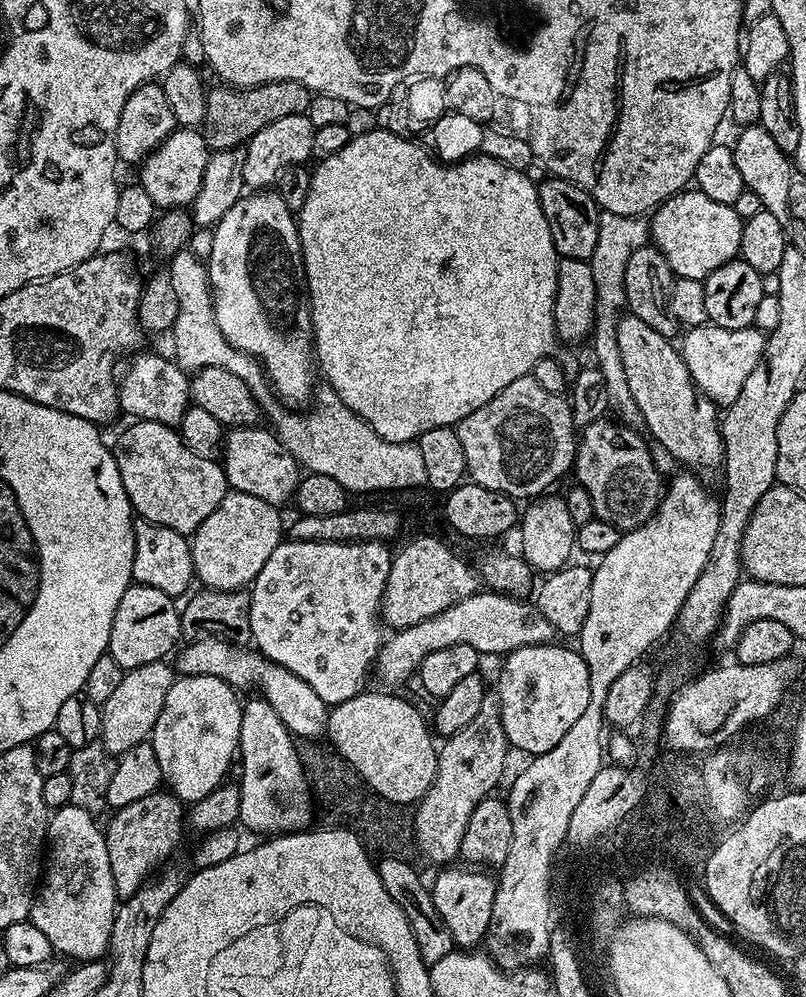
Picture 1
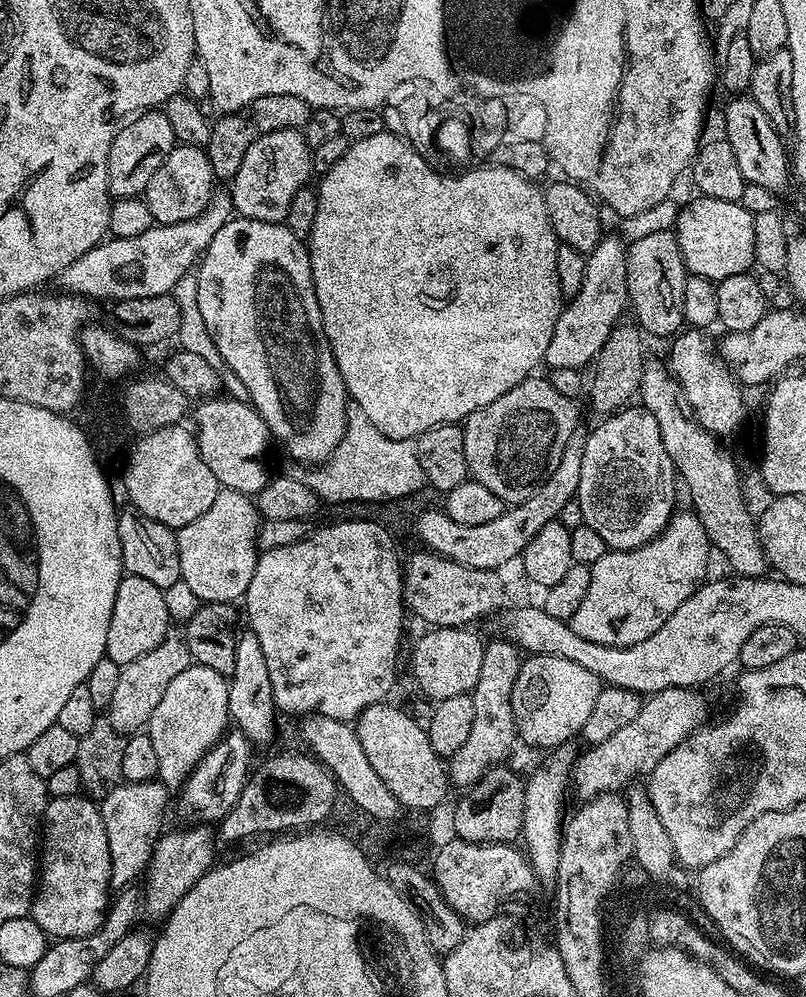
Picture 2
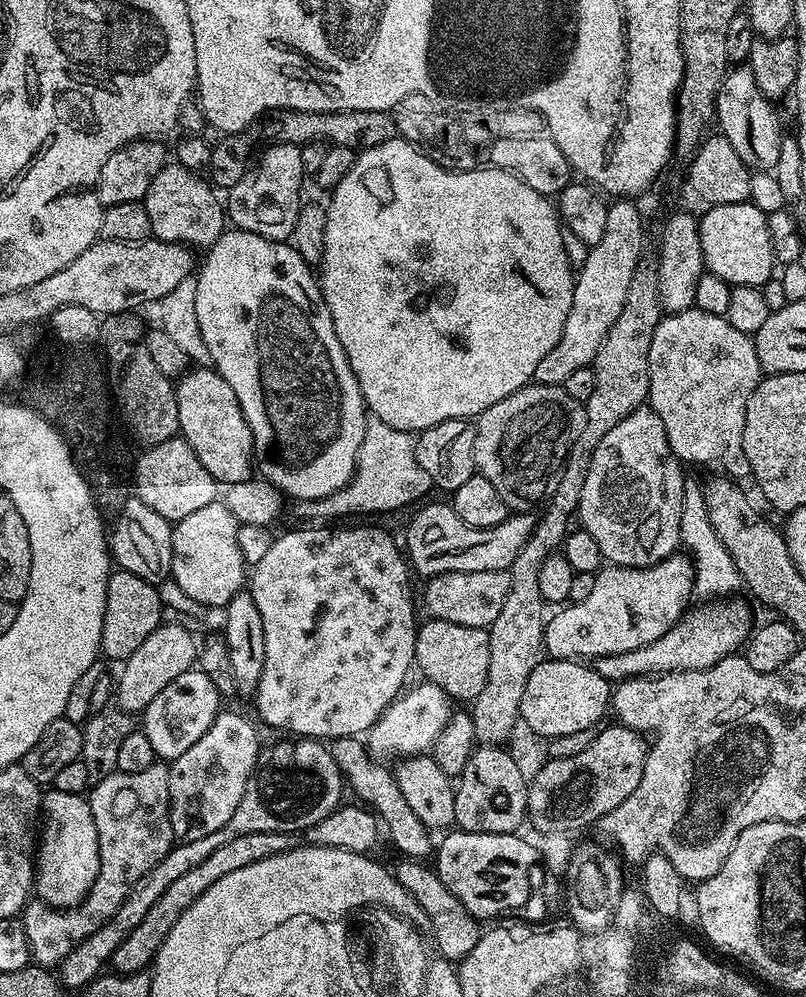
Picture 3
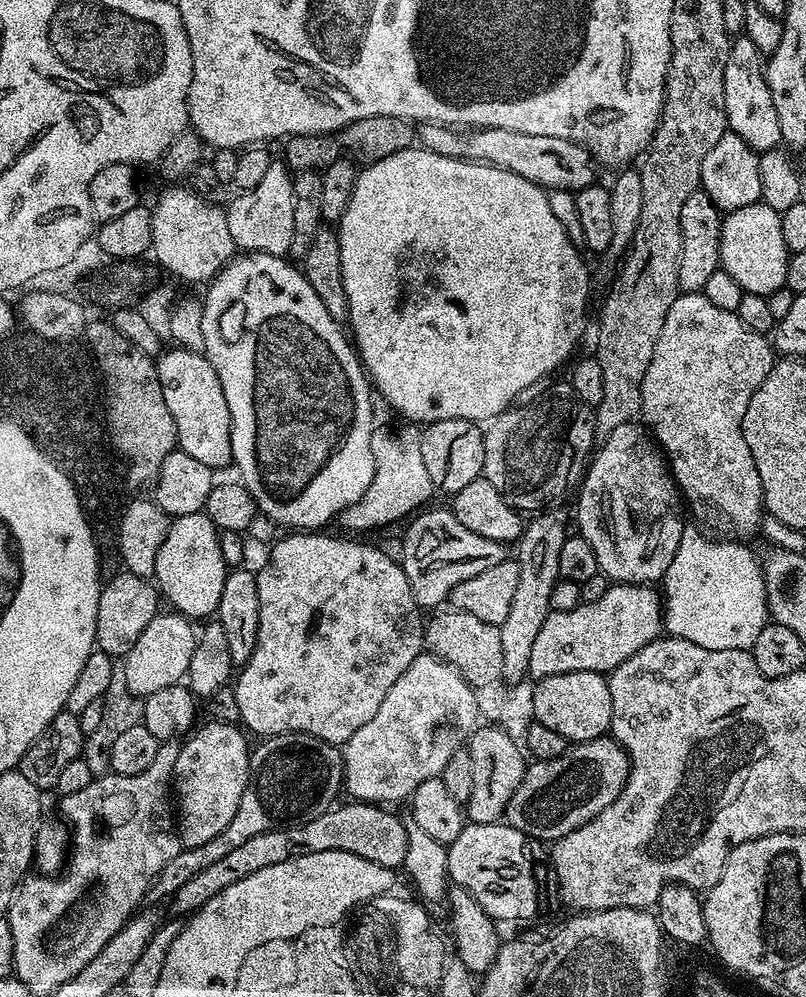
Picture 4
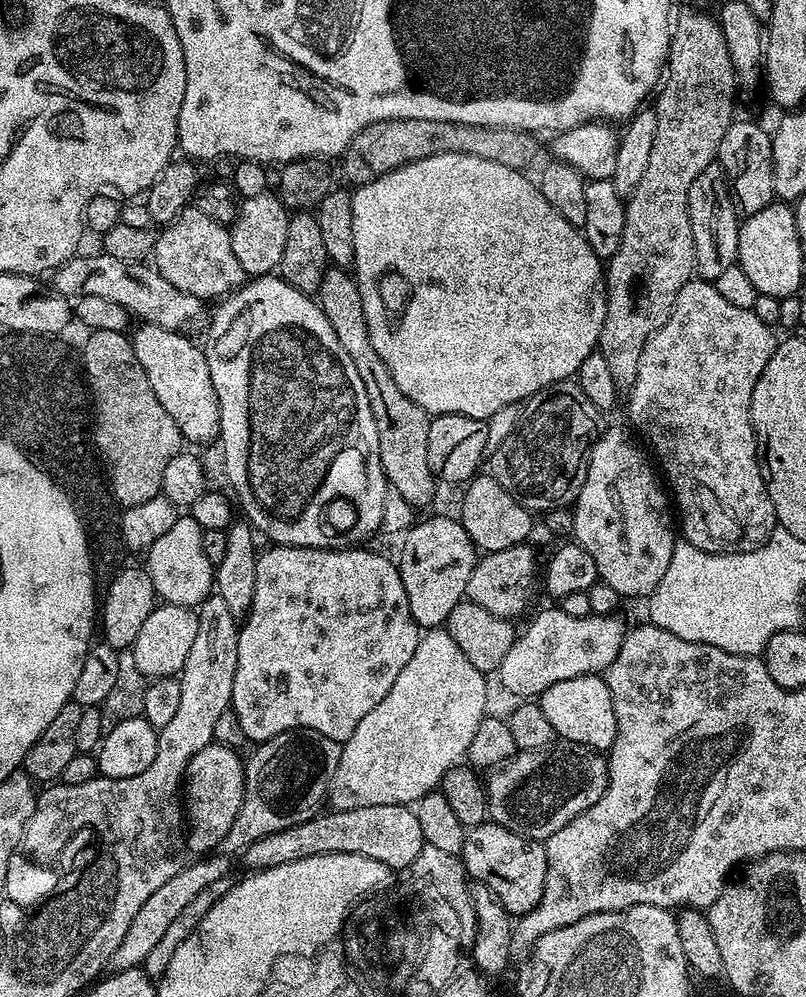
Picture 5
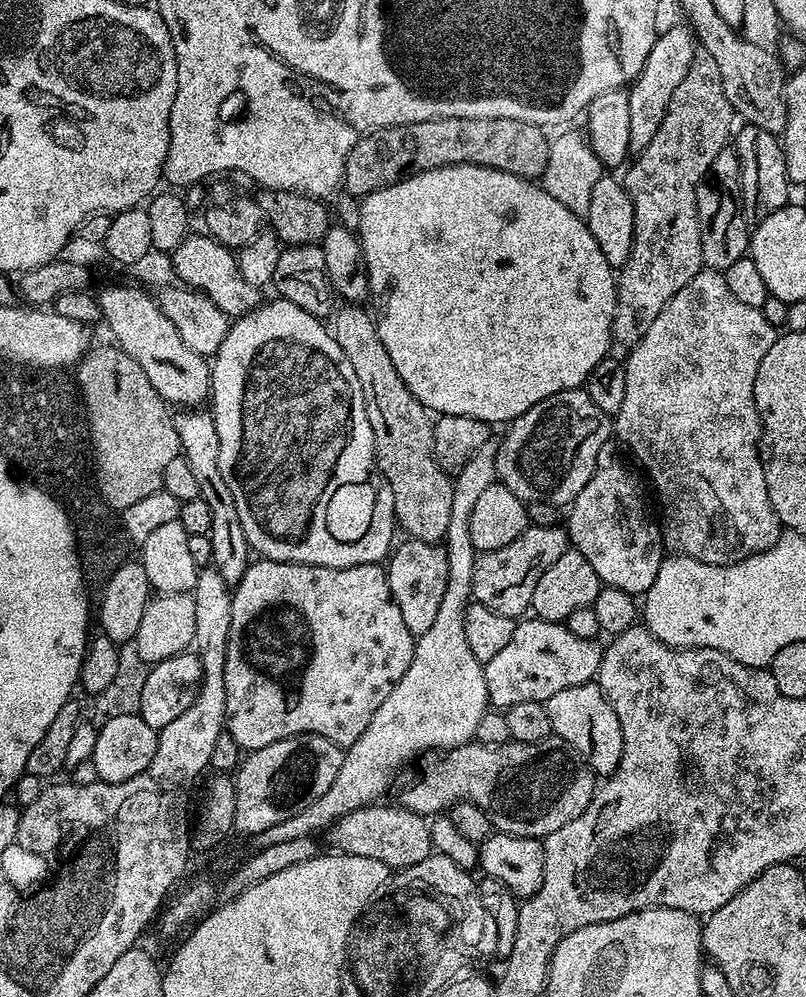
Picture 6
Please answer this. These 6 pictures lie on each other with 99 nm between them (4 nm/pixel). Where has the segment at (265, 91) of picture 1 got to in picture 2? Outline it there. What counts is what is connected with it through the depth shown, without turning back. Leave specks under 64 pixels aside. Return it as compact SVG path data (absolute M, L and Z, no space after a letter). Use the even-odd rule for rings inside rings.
M270 94L266 98L258 98L247 109L246 114L224 114L220 121L211 125L209 142L206 147L213 177L217 181L231 181L234 174L238 174L238 166L242 166L242 158L246 158L246 150L262 138L262 134L274 134L274 130L287 128L304 129L313 109L302 98L294 98L294 94Z

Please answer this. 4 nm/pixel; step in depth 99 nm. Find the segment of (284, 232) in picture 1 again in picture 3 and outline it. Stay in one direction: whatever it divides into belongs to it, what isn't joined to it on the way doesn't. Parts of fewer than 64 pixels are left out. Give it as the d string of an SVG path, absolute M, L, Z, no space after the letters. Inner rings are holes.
M235 226L229 227L203 253L204 265L199 265L195 273L198 295L194 306L198 313L198 330L202 330L202 339L206 341L206 350L210 350L211 367L218 375L230 382L230 390L234 390L234 398L238 398L238 406L242 406L242 414L246 418L252 440L252 459L257 473L275 486L285 498L292 502L305 500L321 500L344 488L356 472L356 459L362 446L364 431L370 416L364 407L362 390L358 386L358 378L354 378L354 370L350 370L350 362L342 350L342 342L338 342L338 334L334 334L334 322L330 318L330 310L320 293L320 285L313 269L294 250L291 243L282 240L262 238L262 234L250 234Z

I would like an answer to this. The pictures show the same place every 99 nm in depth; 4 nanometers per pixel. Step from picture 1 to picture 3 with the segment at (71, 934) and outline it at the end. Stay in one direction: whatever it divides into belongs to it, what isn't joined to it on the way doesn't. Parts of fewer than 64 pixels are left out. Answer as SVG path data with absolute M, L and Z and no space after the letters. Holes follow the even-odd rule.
M47 789L41 795L40 831L34 854L33 883L37 897L57 910L76 907L94 884L100 865L97 827L82 794Z

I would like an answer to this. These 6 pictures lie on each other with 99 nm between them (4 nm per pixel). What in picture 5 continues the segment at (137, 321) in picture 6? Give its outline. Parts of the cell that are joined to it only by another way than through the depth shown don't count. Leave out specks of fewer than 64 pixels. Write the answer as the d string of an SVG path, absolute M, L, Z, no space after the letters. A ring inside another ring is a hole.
M141 323L139 325L140 329L136 333L133 331L131 333L130 339L132 345L134 346L134 354L138 358L138 362L142 366L142 370L146 370L146 378L150 378L150 387L154 390L154 398L158 398L158 402L162 402L162 406L166 410L166 414L170 414L170 418L174 418L174 422L178 422L178 430L180 431L181 437L185 441L188 440L192 444L208 444L217 439L220 434L220 411L218 410L218 394L214 394L214 382L210 382L210 366L208 365L208 360L204 357L204 349L199 343L195 344L195 339L189 338L183 332L171 332L166 330L162 326L154 326L153 324Z

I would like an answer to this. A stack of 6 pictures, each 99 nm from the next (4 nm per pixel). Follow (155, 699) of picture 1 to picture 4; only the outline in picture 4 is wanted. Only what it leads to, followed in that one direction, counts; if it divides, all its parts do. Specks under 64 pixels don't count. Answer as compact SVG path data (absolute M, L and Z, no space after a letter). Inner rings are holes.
M175 610L161 611L142 630L138 642L123 657L122 663L126 670L126 686L135 696L141 698L162 690L165 686L174 686L181 683L188 675L190 658L194 658L194 646L196 645L197 629L192 629L193 621L187 616L181 616Z

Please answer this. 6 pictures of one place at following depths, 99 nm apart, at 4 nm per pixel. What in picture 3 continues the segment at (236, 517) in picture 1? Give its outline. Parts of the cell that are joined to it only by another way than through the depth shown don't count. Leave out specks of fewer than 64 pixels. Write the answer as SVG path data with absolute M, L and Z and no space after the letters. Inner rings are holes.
M219 499L175 521L172 530L172 575L180 592L196 604L223 609L246 584L246 563L238 546L241 524Z

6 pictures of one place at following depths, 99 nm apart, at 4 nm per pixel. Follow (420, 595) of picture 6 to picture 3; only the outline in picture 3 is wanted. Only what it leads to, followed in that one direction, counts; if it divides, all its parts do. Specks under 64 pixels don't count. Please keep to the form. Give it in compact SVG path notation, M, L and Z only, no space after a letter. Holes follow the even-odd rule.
M451 503L427 504L423 505L425 508L408 524L408 548L406 547L406 556L415 575L417 572L423 578L447 572L502 572L511 569L514 558L518 558L522 546L526 546L537 522L537 517L531 511L520 510L498 522L498 526L475 528L466 526L462 518L458 518Z

